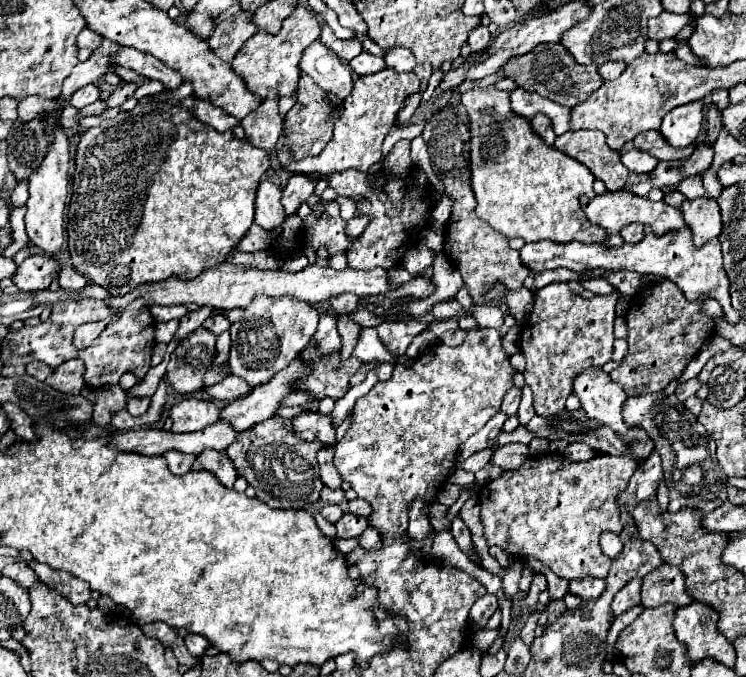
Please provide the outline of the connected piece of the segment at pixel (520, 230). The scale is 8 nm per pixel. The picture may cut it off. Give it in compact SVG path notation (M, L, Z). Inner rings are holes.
M495 84L487 88L473 88L461 96L471 120L471 186L477 198L477 216L487 220L497 232L507 238L523 238L525 242L553 240L553 242L605 242L607 234L601 226L593 226L579 206L579 196L595 196L595 176L581 162L563 154L553 146L545 146L531 124L509 108L509 90L497 90Z

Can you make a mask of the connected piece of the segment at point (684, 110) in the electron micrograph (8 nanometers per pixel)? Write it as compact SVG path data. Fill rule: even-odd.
M703 100L683 104L681 108L673 108L673 112L663 118L659 130L671 146L685 148L697 140L703 126L703 104Z

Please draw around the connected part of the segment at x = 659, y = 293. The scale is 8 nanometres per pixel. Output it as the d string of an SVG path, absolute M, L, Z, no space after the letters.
M669 280L649 284L633 296L625 318L629 328L629 350L621 366L611 372L611 378L621 384L627 396L661 392L673 378L681 376L715 330L713 318L703 312L705 300L707 296L701 296L701 300L695 302L685 300L683 292Z

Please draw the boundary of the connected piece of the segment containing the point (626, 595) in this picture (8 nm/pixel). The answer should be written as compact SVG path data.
M631 580L629 584L625 584L625 588L621 588L613 600L613 612L615 614L623 614L627 612L629 608L633 606L639 606L641 604L641 596L639 596L639 590L641 590L641 580Z

